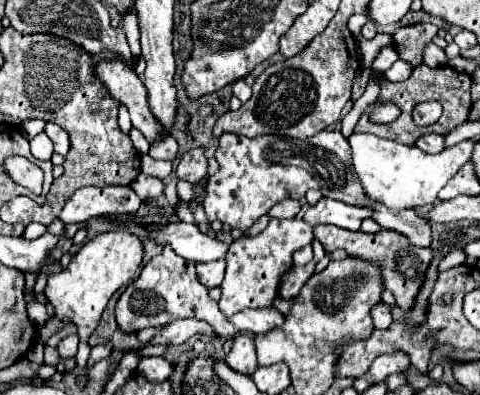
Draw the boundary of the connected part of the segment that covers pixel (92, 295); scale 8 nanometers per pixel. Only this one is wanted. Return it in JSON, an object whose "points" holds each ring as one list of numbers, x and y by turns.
{"points":[[118,227,114,231,96,235,92,241,84,243,80,251,72,257,70,265,62,269,58,275,50,275,44,295,48,303,54,307,54,317,58,319,68,319,78,327,80,335,80,347,76,353,78,367,86,367,88,355,90,355,90,345,88,337,96,329,100,315,108,303,108,299,128,281,132,281,136,269,140,267,142,261,142,245,136,235,128,233,126,227]]}

